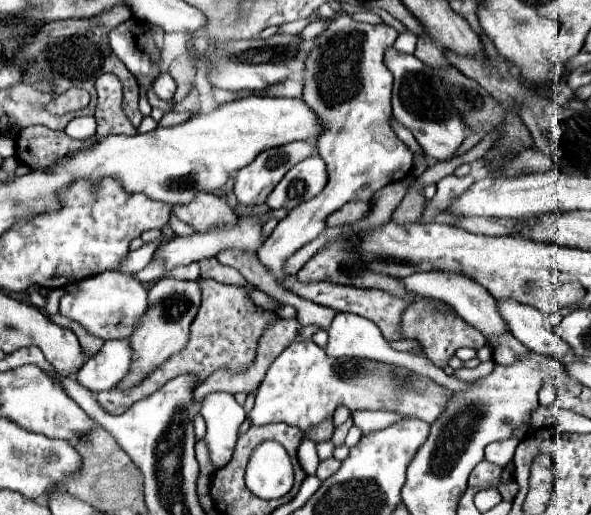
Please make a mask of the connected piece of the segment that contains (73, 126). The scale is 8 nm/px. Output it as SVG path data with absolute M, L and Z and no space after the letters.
M79 117L71 120L71 123L65 127L65 133L73 139L87 139L95 135L95 119L93 117Z

